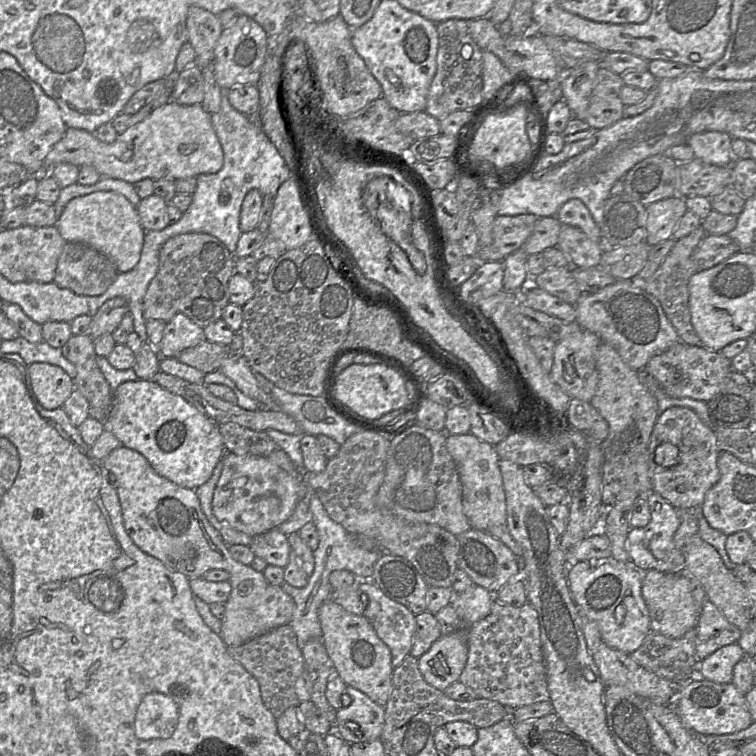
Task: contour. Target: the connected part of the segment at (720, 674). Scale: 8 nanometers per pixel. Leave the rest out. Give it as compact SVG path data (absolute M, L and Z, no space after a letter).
M738 643L723 646L698 662L695 676L717 683L731 683L733 668L745 655Z

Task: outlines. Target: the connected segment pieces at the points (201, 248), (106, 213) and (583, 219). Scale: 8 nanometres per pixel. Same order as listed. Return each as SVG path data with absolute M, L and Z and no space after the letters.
M185 233L168 239L159 252L159 266L151 280L142 303L144 319L157 319L169 322L176 314L184 314L201 328L222 318L224 308L229 302L228 282L235 272L235 257L216 237L207 233Z
M96 191L71 199L57 219L56 227L66 242L87 244L107 256L119 273L137 265L146 233L136 207L125 196L114 191Z
M568 200L560 207L556 218L562 225L576 227L592 240L602 242L600 226L594 221L590 211L581 200Z

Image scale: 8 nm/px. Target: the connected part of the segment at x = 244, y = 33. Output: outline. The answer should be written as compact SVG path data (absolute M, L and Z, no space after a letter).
M240 14L229 26L223 28L214 47L212 71L220 88L228 90L234 86L257 84L267 49L267 34L252 18Z

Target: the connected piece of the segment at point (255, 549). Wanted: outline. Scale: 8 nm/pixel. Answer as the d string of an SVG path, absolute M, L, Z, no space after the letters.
M278 528L256 535L249 547L256 557L266 561L268 565L285 568L288 564L291 552L288 536Z

